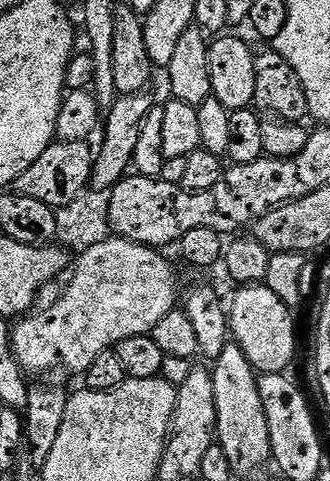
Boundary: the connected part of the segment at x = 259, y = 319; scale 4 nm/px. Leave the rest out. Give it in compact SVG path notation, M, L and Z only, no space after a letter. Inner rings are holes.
M248 283L241 289L244 290L231 298L231 302L237 308L231 323L231 340L244 352L245 359L249 361L247 364L253 370L259 371L261 374L288 371L292 360L296 357L296 321L292 318L293 310L264 283Z

